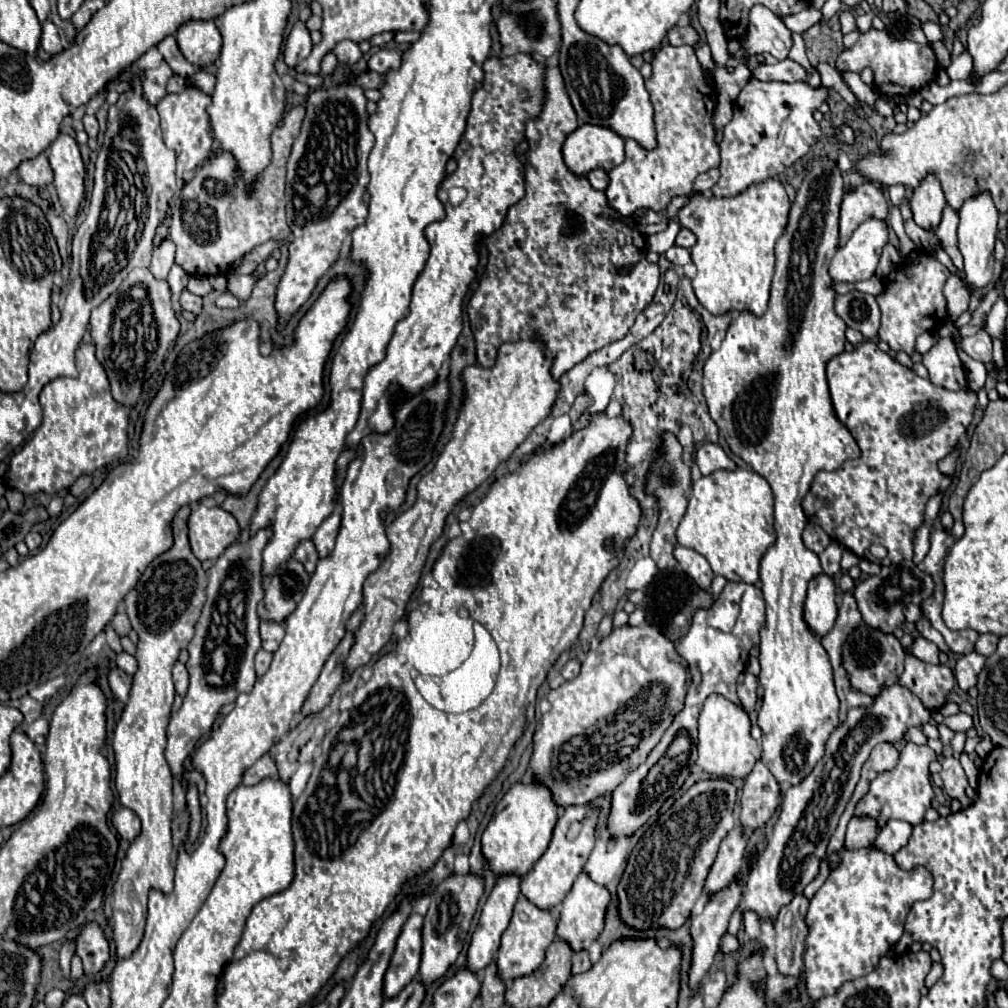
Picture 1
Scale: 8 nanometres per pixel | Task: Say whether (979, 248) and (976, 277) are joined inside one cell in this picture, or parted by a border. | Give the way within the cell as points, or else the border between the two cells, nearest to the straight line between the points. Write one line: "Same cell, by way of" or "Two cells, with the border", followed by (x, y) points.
Same cell, by way of (981, 270)

